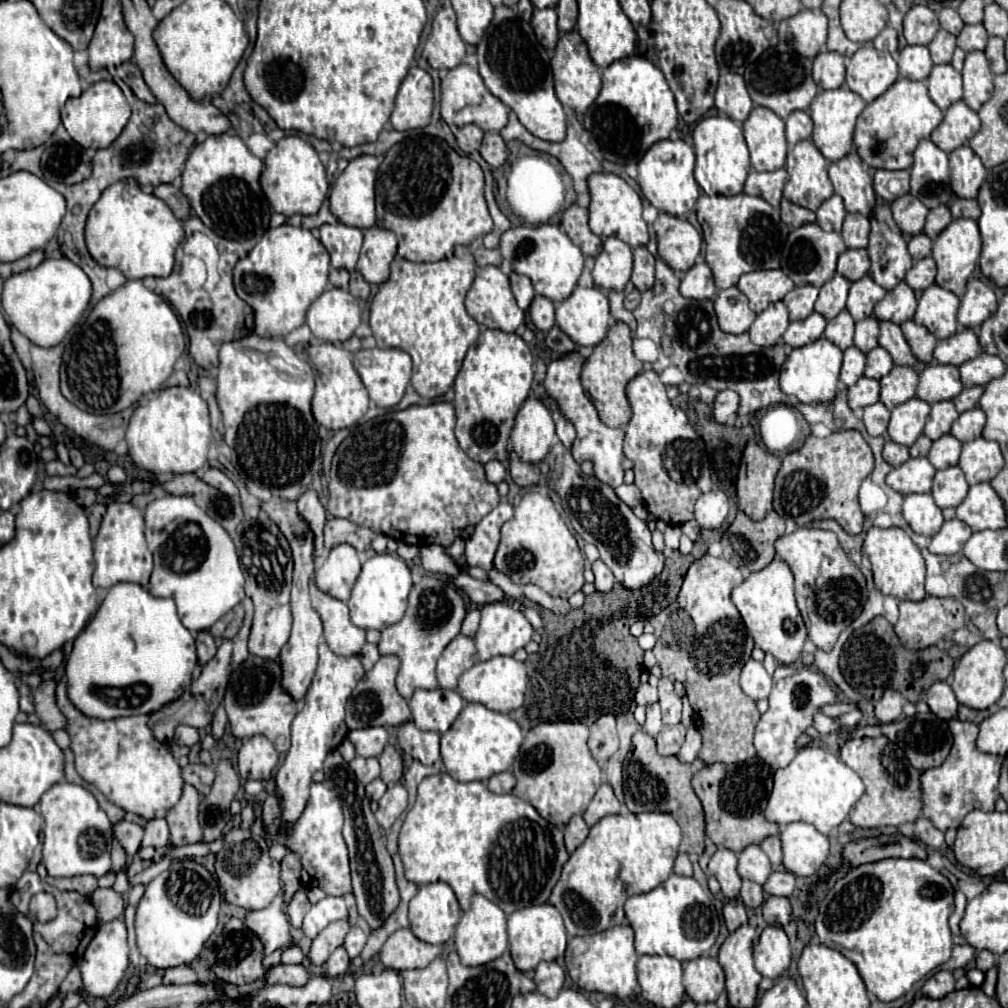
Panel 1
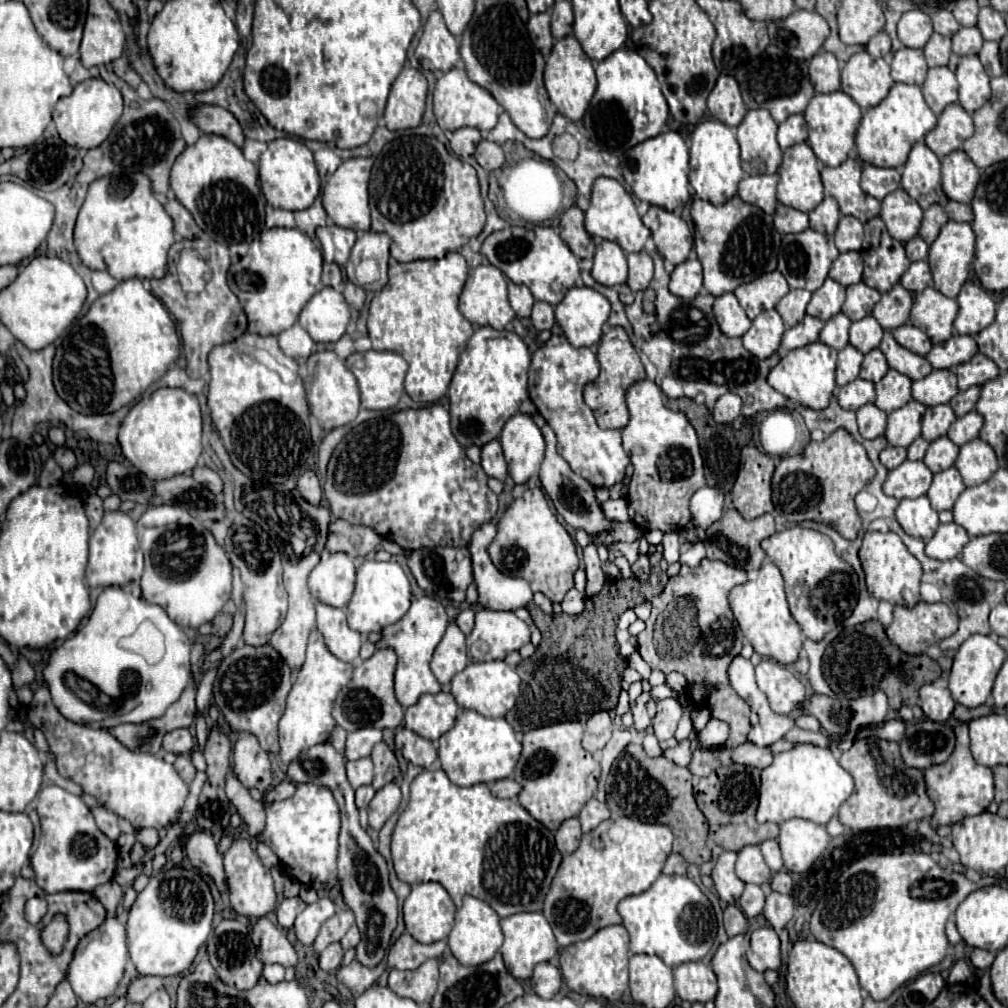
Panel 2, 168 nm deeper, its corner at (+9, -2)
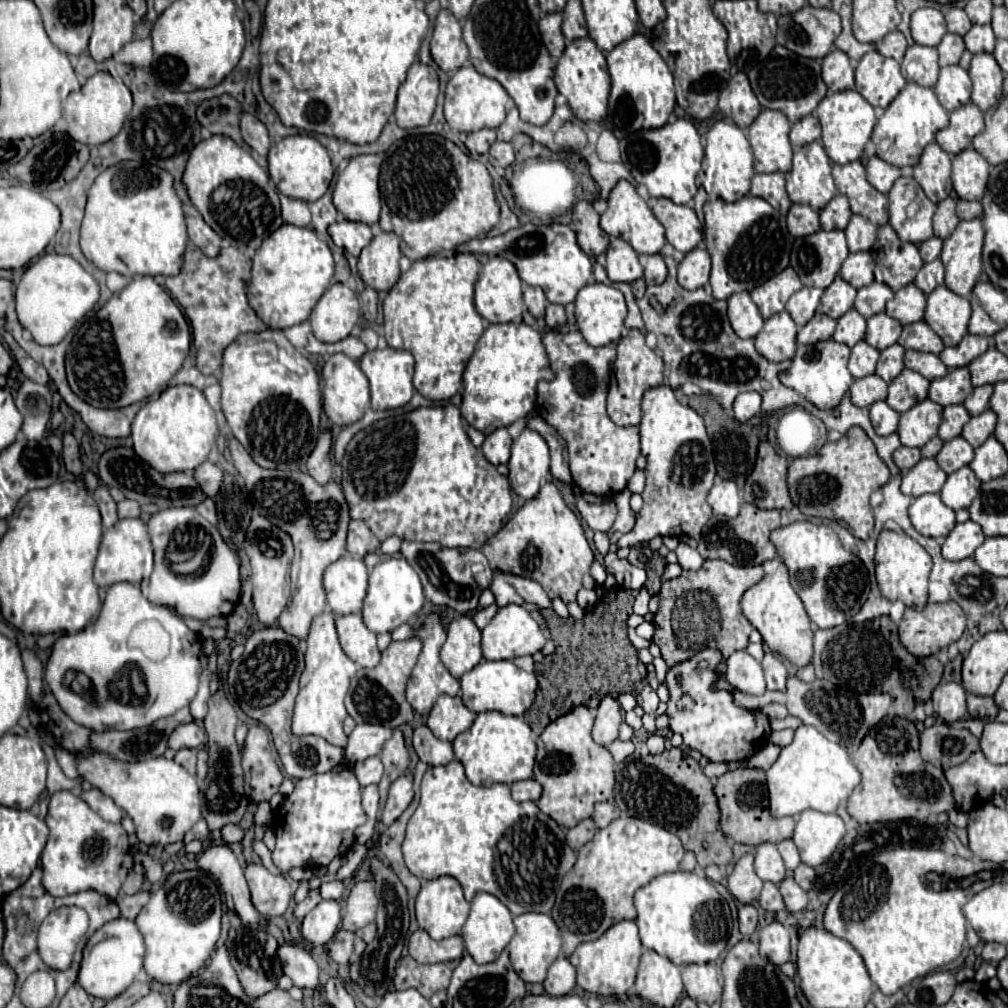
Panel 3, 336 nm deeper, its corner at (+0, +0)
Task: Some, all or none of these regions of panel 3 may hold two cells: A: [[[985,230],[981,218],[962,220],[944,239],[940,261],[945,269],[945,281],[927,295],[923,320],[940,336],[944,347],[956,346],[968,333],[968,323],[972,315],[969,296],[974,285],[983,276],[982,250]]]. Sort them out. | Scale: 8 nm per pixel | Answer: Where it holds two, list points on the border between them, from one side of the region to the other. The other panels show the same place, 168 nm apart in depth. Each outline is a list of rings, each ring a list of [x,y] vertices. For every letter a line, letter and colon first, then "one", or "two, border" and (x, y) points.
A: two, border (943, 284), (956, 293), (968, 297)

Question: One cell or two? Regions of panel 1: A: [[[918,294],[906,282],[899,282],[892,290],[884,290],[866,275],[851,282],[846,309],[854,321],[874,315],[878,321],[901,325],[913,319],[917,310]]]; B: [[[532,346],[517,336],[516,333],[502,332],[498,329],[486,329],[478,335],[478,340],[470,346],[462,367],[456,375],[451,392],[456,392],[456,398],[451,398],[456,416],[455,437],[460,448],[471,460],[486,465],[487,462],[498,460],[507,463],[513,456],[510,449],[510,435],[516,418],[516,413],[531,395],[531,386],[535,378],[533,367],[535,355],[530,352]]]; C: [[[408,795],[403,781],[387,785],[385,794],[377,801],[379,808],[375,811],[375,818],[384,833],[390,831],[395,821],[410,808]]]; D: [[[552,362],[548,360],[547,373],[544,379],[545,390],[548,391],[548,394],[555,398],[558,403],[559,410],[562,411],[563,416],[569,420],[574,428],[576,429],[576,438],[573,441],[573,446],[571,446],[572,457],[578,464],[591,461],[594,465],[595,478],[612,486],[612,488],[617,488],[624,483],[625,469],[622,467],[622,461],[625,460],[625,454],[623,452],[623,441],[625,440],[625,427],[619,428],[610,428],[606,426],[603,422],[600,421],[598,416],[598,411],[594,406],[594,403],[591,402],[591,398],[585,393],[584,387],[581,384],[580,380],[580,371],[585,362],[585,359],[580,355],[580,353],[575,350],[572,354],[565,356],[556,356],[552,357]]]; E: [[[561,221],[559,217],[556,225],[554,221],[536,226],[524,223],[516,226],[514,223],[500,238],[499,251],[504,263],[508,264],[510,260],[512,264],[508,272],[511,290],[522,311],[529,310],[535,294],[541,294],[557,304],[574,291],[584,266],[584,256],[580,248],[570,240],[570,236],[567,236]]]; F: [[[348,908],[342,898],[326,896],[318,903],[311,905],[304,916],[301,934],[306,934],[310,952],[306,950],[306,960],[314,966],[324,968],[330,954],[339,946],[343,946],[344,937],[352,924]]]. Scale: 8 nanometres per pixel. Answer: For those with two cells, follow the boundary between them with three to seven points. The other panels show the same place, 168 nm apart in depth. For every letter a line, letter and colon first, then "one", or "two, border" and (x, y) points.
A: two, border (886, 291), (874, 305), (874, 314)
B: one
C: one
D: one
E: two, border (510, 270), (525, 275), (530, 280), (535, 293)
F: two, border (349, 919), (337, 919), (328, 923), (308, 940)

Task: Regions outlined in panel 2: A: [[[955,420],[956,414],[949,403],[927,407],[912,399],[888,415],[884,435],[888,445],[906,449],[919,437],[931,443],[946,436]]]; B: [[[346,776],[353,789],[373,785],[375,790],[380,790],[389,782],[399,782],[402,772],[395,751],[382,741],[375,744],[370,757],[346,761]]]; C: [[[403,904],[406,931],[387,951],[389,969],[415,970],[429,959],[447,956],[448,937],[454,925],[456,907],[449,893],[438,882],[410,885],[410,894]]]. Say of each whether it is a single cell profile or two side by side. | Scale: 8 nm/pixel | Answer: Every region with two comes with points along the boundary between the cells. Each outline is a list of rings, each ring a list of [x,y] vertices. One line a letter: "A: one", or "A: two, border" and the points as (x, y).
A: two, border (928, 407), (921, 418), (921, 436)
B: two, border (370, 757), (373, 764), (372, 784)
C: two, border (406, 930), (422, 943), (430, 943), (440, 939), (446, 940)

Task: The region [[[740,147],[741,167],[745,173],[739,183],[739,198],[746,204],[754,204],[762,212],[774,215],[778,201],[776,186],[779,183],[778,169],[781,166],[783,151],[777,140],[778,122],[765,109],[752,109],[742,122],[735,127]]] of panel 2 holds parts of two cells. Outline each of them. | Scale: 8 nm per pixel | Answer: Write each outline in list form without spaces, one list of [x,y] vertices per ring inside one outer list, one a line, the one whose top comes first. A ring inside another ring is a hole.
[[[752,109],[735,127],[741,167],[746,175],[776,174],[783,151],[777,140],[778,122],[765,109]]]
[[[744,175],[739,183],[739,198],[746,204],[754,204],[761,208],[762,212],[774,215],[778,201],[776,198],[776,186],[779,183],[779,175]]]

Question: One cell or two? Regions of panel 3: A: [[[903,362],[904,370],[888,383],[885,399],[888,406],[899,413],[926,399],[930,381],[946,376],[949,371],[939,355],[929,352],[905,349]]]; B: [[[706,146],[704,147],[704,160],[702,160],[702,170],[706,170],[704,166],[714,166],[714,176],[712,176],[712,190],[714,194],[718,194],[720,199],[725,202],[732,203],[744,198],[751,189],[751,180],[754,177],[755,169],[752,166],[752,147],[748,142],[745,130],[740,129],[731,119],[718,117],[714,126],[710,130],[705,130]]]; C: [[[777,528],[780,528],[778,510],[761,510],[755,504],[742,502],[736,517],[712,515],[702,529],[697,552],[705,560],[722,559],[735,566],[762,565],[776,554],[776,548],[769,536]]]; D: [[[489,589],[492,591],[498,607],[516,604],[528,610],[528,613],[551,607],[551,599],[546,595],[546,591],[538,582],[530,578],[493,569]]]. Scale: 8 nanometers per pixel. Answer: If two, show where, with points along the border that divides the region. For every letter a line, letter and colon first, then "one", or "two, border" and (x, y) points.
A: two, border (904, 367), (917, 371), (929, 381)
B: one
C: one
D: one

